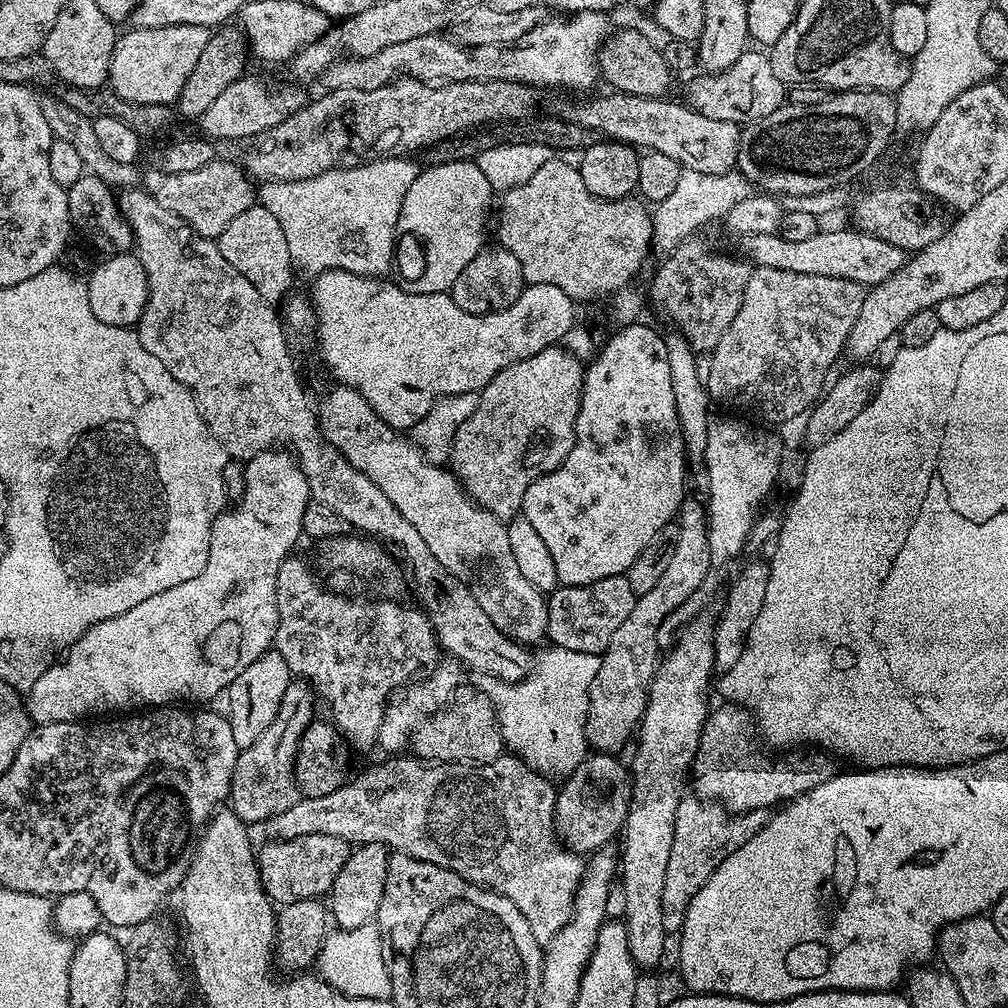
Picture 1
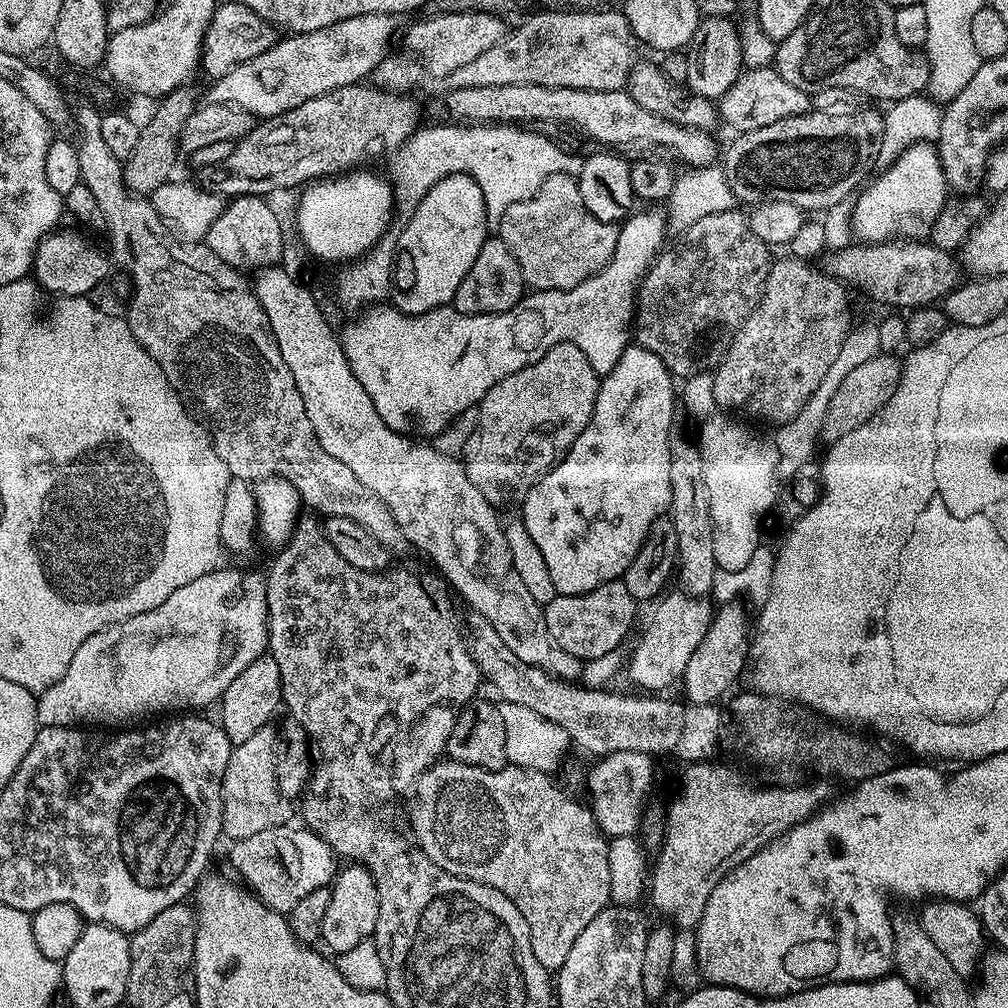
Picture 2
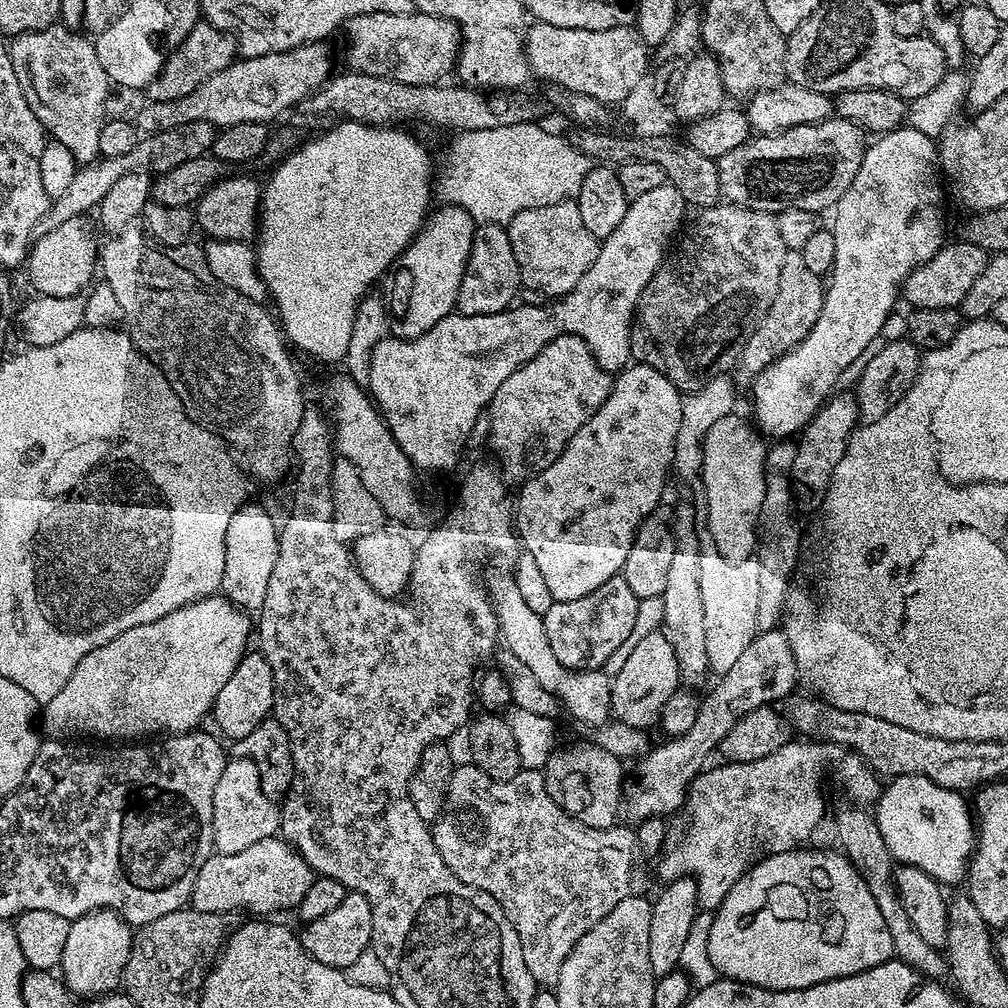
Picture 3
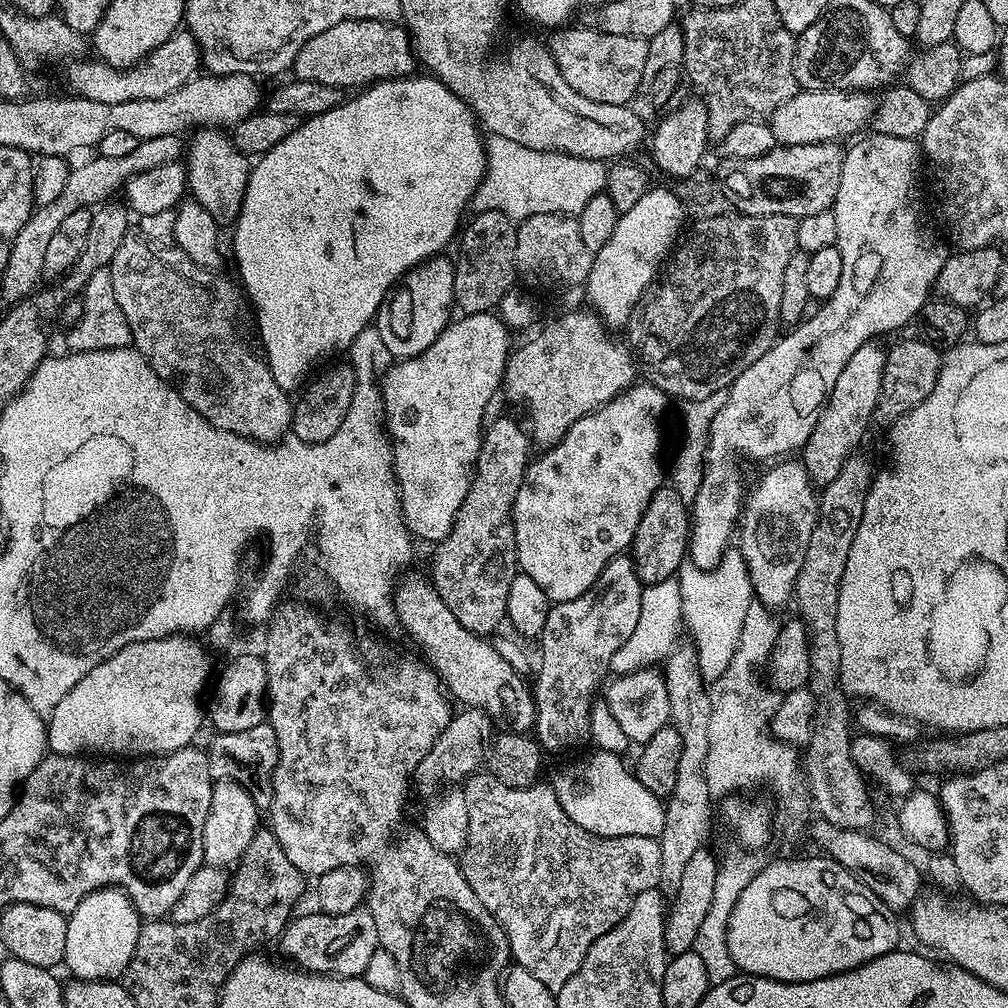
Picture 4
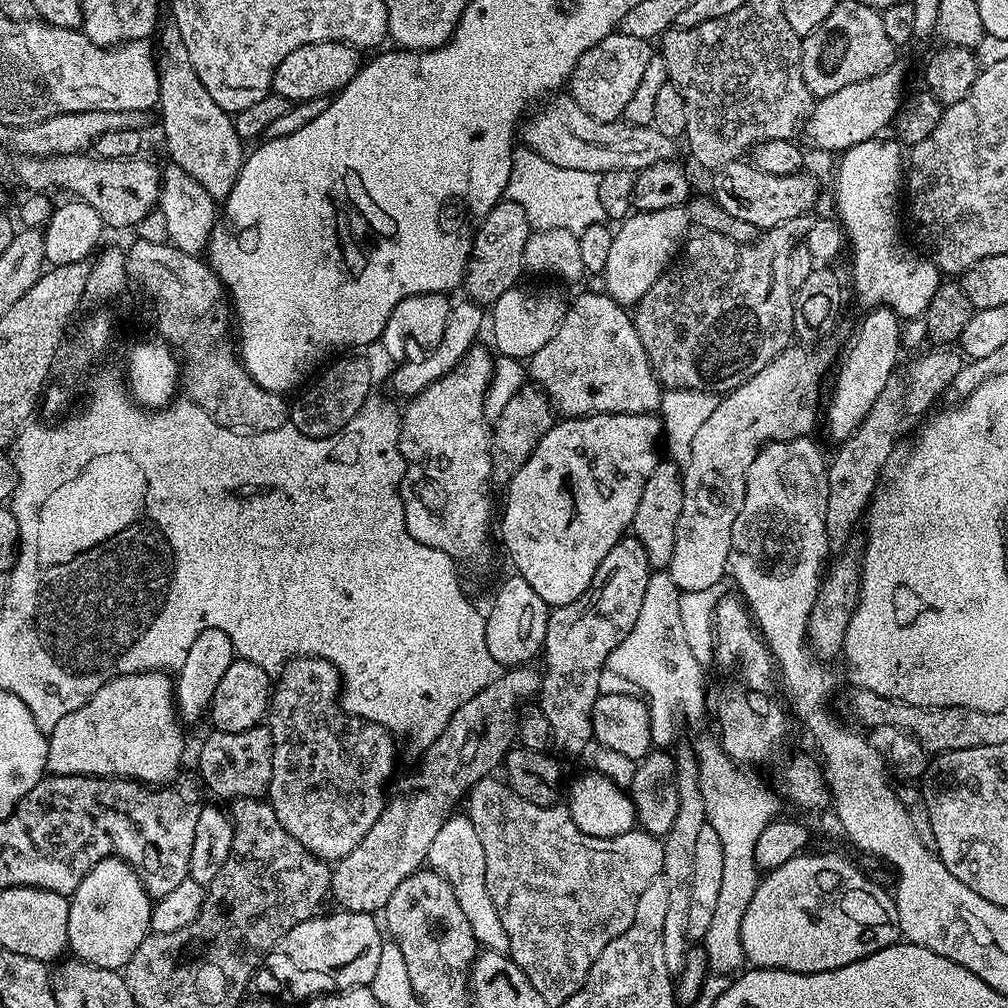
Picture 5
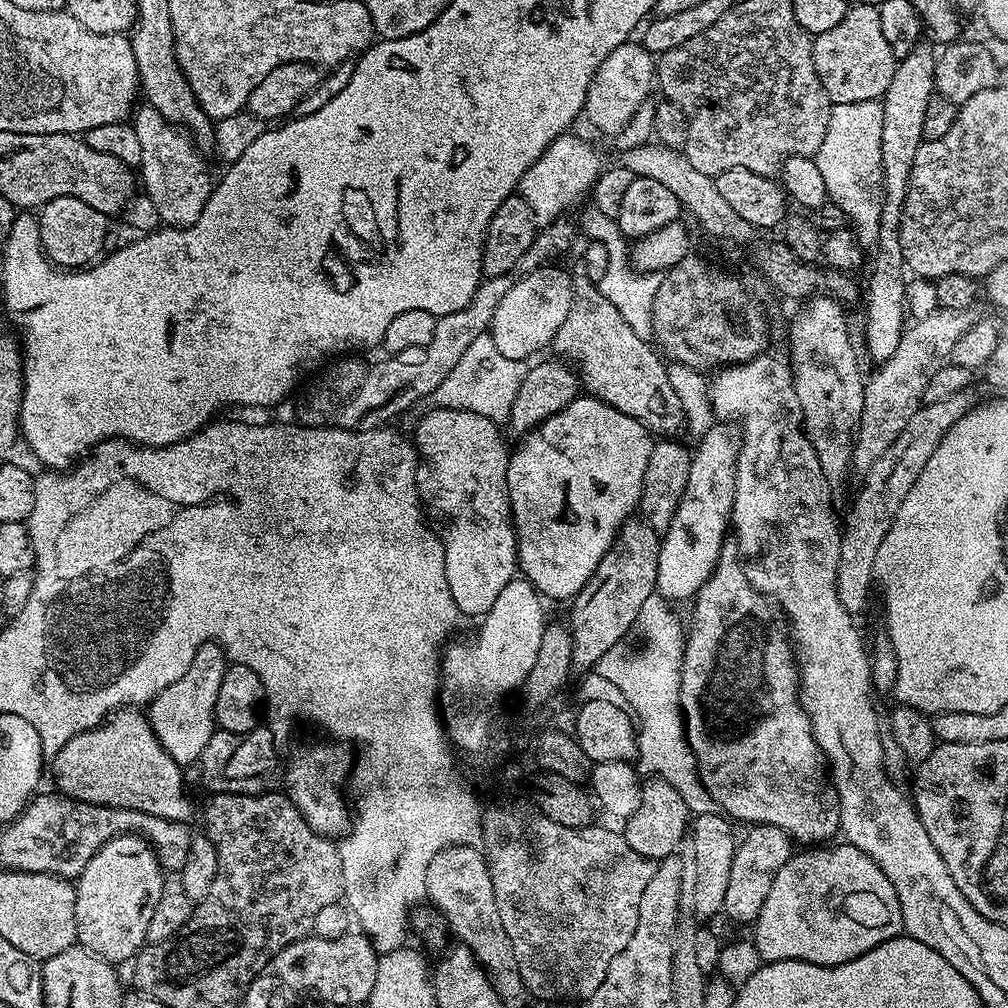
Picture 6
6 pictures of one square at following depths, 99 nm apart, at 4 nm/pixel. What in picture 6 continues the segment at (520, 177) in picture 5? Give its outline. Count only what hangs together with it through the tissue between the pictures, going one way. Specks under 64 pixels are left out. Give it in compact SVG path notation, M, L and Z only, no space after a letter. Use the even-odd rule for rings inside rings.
M565 134L559 136L547 150L540 155L529 168L524 171L518 189L519 195L534 210L537 225L545 226L561 219L567 208L572 208L580 199L587 197L592 191L594 182L602 171L600 156L580 136ZM601 212L591 214L584 220L584 228L589 232L591 239L598 243L604 243L609 255L609 272L611 282L599 285L600 293L610 298L610 303L622 314L622 319L634 330L634 334L648 338L652 334L652 311L654 310L654 298L658 294L658 286L662 279L659 272L637 272L630 263L630 244L620 232L615 219Z

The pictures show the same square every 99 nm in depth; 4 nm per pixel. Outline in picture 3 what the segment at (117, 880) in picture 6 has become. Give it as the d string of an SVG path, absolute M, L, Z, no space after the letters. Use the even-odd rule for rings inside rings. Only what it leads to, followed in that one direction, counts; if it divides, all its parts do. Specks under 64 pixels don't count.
M97 910L71 921L58 967L68 991L80 998L115 993L124 978L133 935L133 929L116 912Z

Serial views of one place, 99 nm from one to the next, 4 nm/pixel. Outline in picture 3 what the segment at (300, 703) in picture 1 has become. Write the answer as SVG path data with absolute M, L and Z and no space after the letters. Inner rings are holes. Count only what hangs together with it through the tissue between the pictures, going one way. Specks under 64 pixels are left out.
M236 756L224 765L218 786L214 786L214 818L212 819L212 847L219 855L238 854L262 838L280 832L280 809L277 801L262 794L258 766L246 756Z

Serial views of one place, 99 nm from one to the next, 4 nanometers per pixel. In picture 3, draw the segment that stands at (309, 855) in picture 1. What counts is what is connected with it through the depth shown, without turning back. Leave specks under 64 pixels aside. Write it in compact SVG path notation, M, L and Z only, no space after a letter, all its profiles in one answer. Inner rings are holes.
M279 835L262 838L262 842L254 842L254 846L246 846L246 850L238 850L238 854L225 856L213 854L206 862L202 862L202 870L198 870L198 878L194 878L191 911L218 912L229 914L239 908L245 908L248 914L276 914L279 908L295 909L302 902L302 894L310 890L314 879L313 869L300 857L300 853Z

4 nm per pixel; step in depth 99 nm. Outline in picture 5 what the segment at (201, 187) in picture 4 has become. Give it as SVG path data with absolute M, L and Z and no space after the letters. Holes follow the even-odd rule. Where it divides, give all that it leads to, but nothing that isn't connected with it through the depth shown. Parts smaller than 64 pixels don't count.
M175 23L161 27L158 32L158 48L162 53L160 69L160 124L164 127L164 144L168 147L168 160L176 164L202 190L209 192L213 200L227 200L230 190L234 190L234 182L240 173L240 167L246 159L246 148L236 133L233 117L214 98L206 86L202 86L202 78L190 63L190 54L186 54L186 42L182 42L182 34L178 34Z

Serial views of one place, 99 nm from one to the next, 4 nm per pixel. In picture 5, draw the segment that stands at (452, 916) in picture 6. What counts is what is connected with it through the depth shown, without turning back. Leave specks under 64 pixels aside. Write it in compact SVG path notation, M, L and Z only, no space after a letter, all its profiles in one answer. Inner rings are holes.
M451 815L445 820L442 828L430 844L427 863L433 871L446 878L448 885L454 890L462 912L466 914L470 928L479 945L485 949L507 953L508 939L506 930L502 930L502 920L498 918L493 902L490 901L489 891L486 890L486 858L482 842L479 841L478 832L467 815Z

